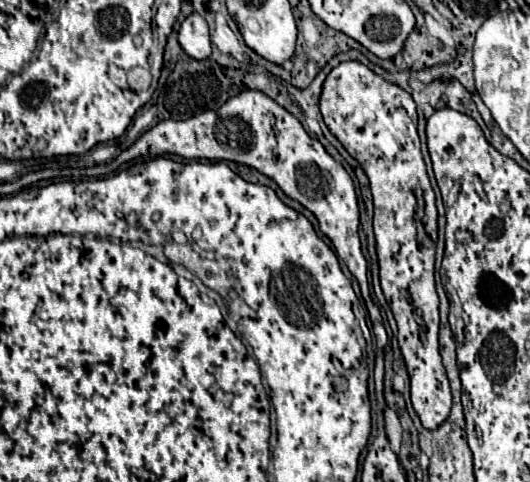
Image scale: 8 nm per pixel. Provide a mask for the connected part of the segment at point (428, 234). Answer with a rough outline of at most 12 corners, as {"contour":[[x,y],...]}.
{"contour":[[357,60],[319,108],[369,178],[413,410],[451,412],[415,102]]}

